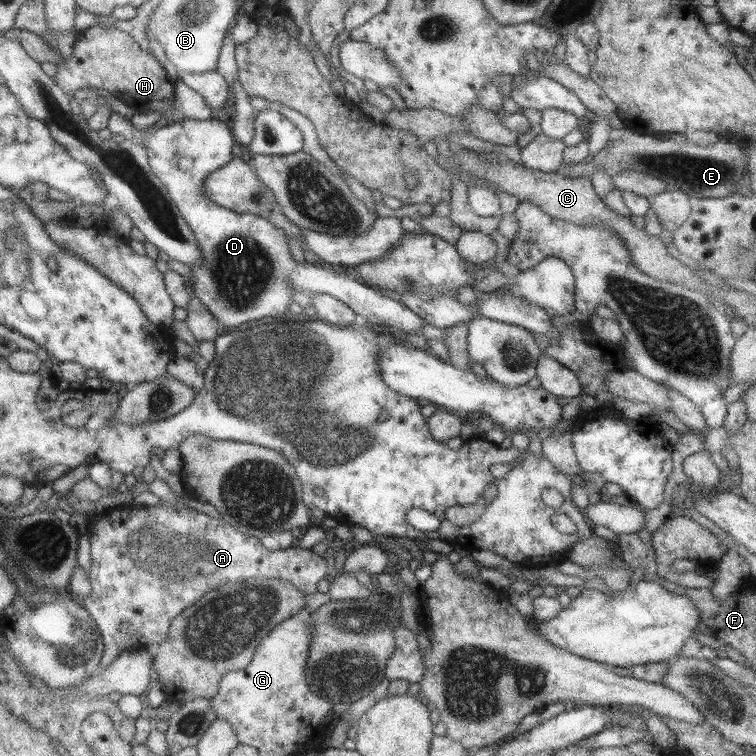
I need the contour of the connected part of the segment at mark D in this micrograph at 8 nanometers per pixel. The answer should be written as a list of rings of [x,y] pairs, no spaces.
[[[111,113],[107,127],[112,134],[121,134],[125,141],[142,144],[150,170],[166,187],[171,201],[178,209],[179,215],[193,231],[197,247],[199,247],[199,266],[190,268],[191,279],[187,285],[193,296],[221,323],[222,330],[231,329],[229,326],[250,324],[252,321],[275,320],[275,316],[283,316],[289,312],[293,290],[287,280],[291,271],[297,269],[297,263],[287,248],[287,238],[281,229],[274,227],[265,217],[253,214],[237,214],[216,206],[204,191],[205,178],[233,159],[233,133],[228,121],[219,119],[193,120],[181,118],[159,128],[137,129],[118,113]]]

